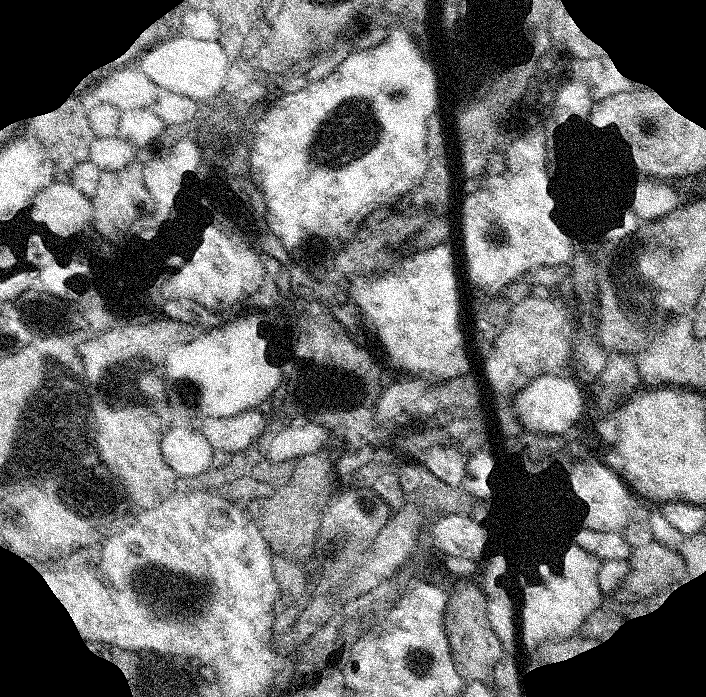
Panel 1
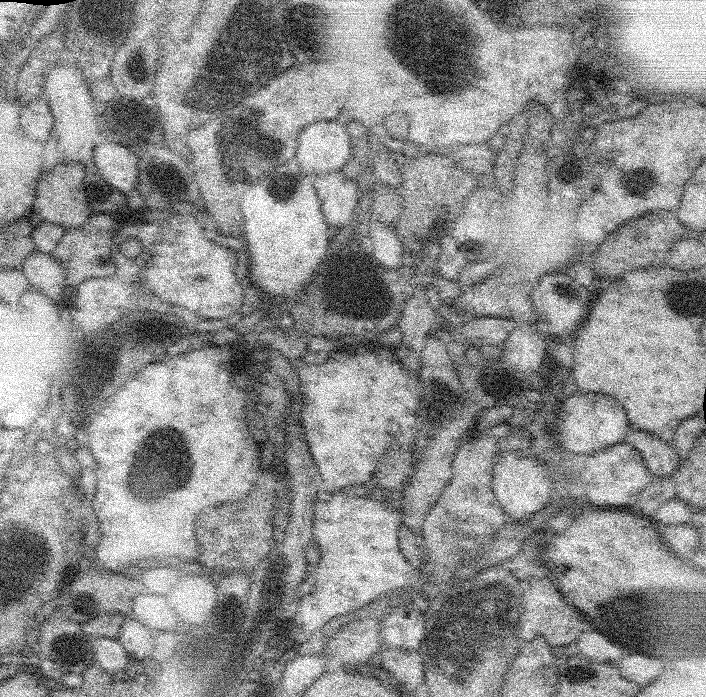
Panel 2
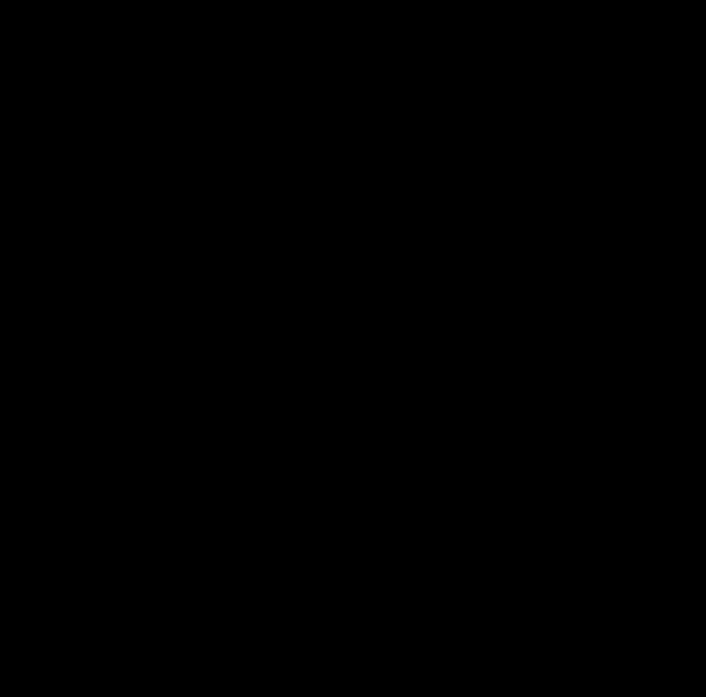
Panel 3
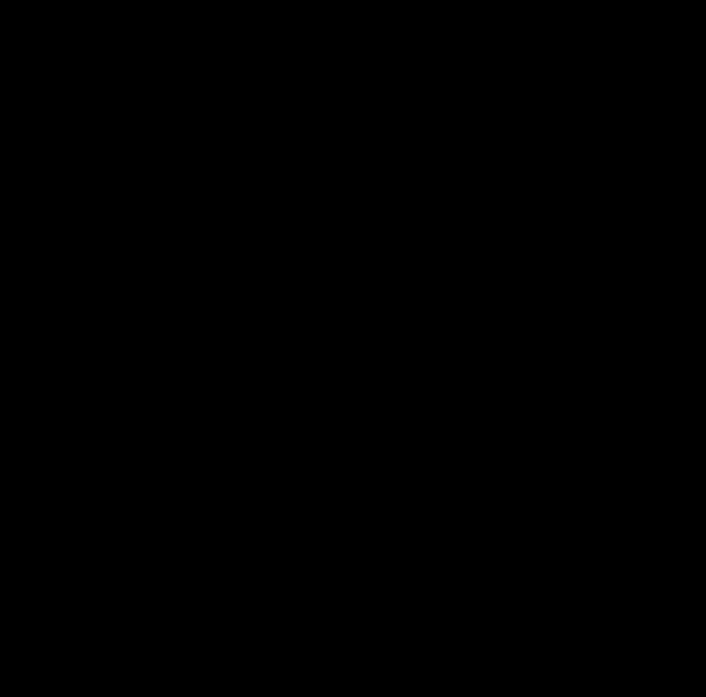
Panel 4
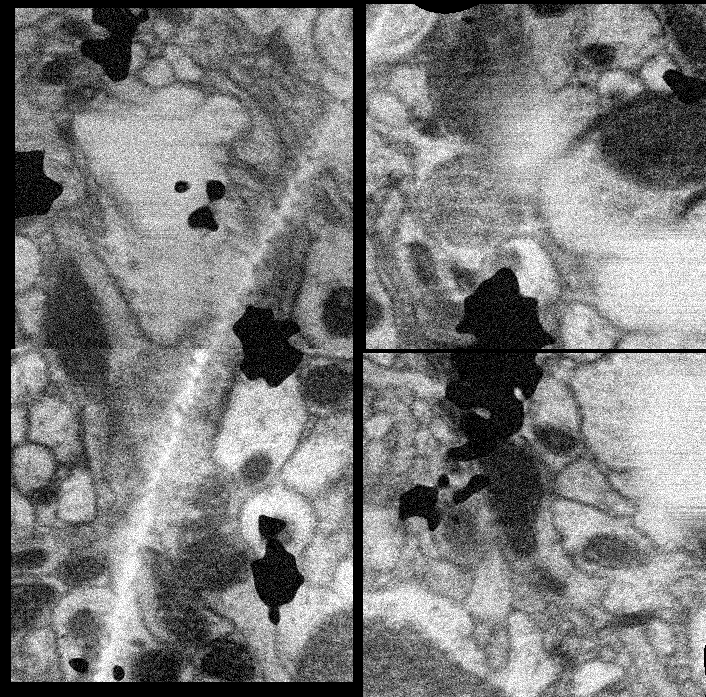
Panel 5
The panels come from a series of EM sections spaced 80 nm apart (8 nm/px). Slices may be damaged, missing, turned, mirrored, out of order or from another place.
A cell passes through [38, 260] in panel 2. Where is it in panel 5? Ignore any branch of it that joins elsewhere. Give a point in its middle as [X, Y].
[28, 378]

